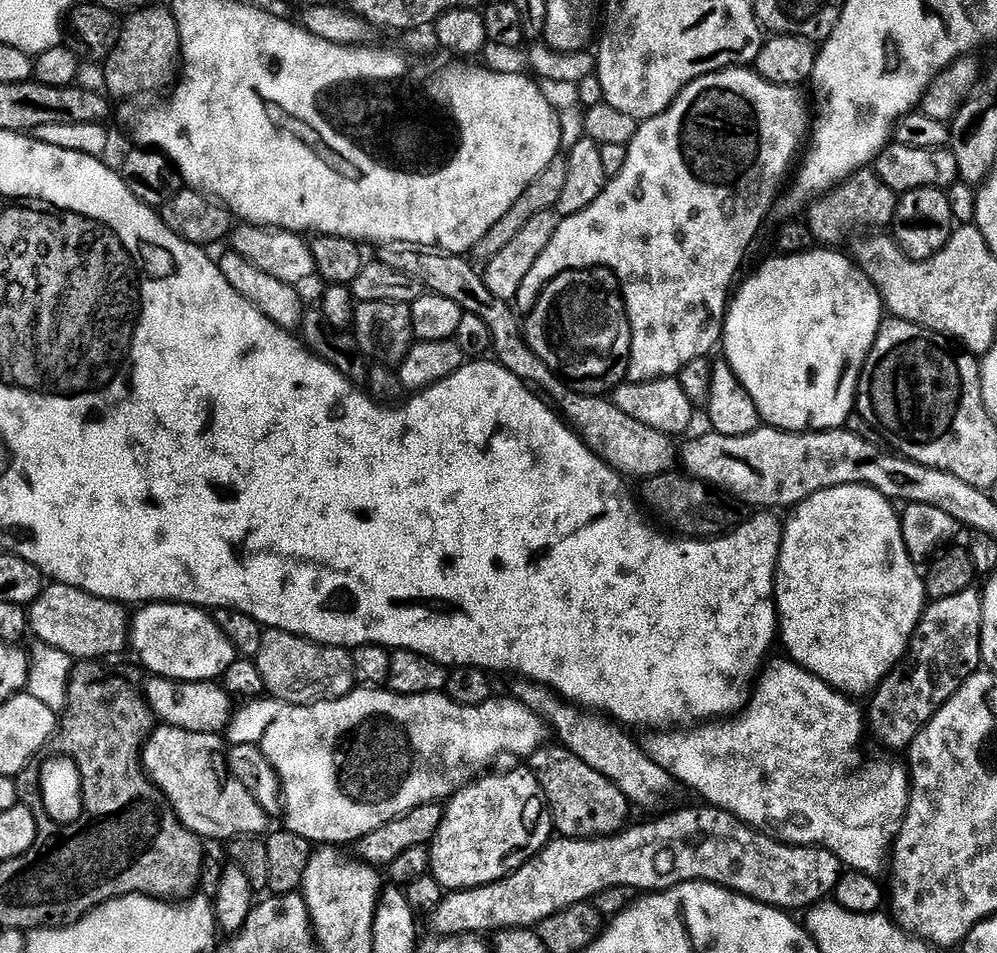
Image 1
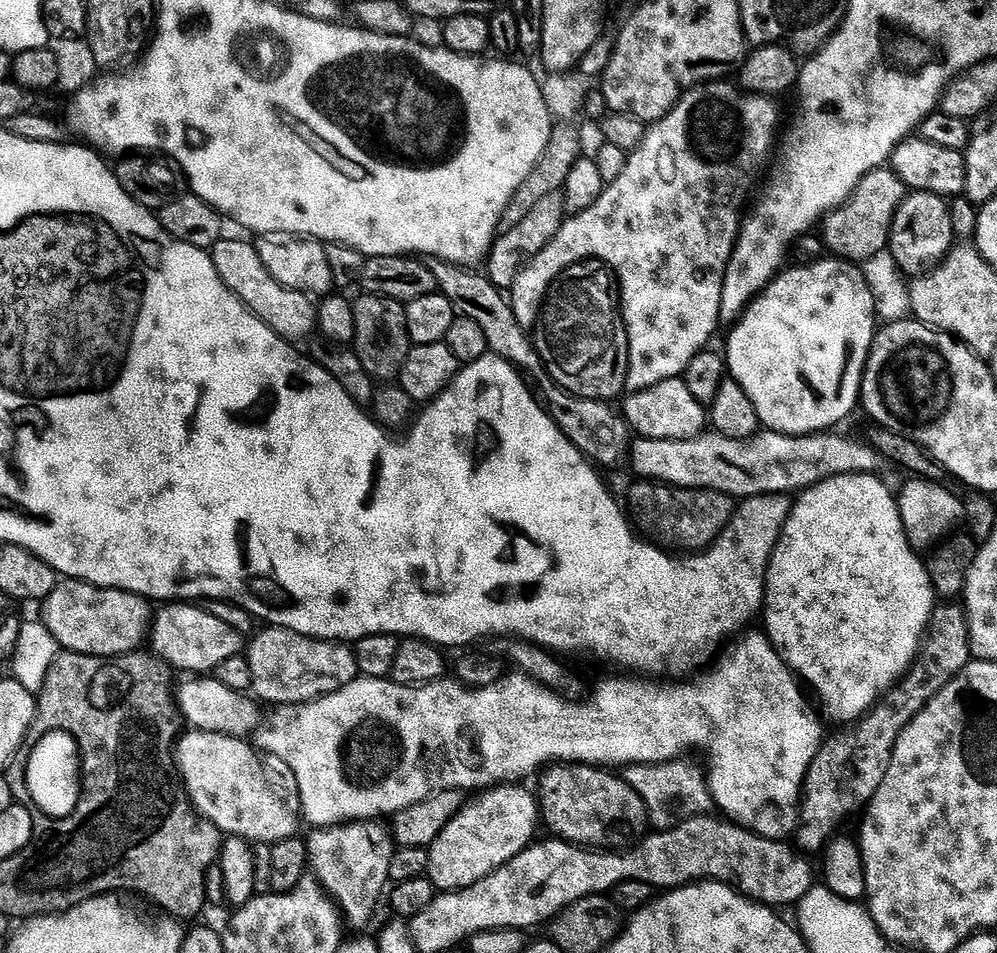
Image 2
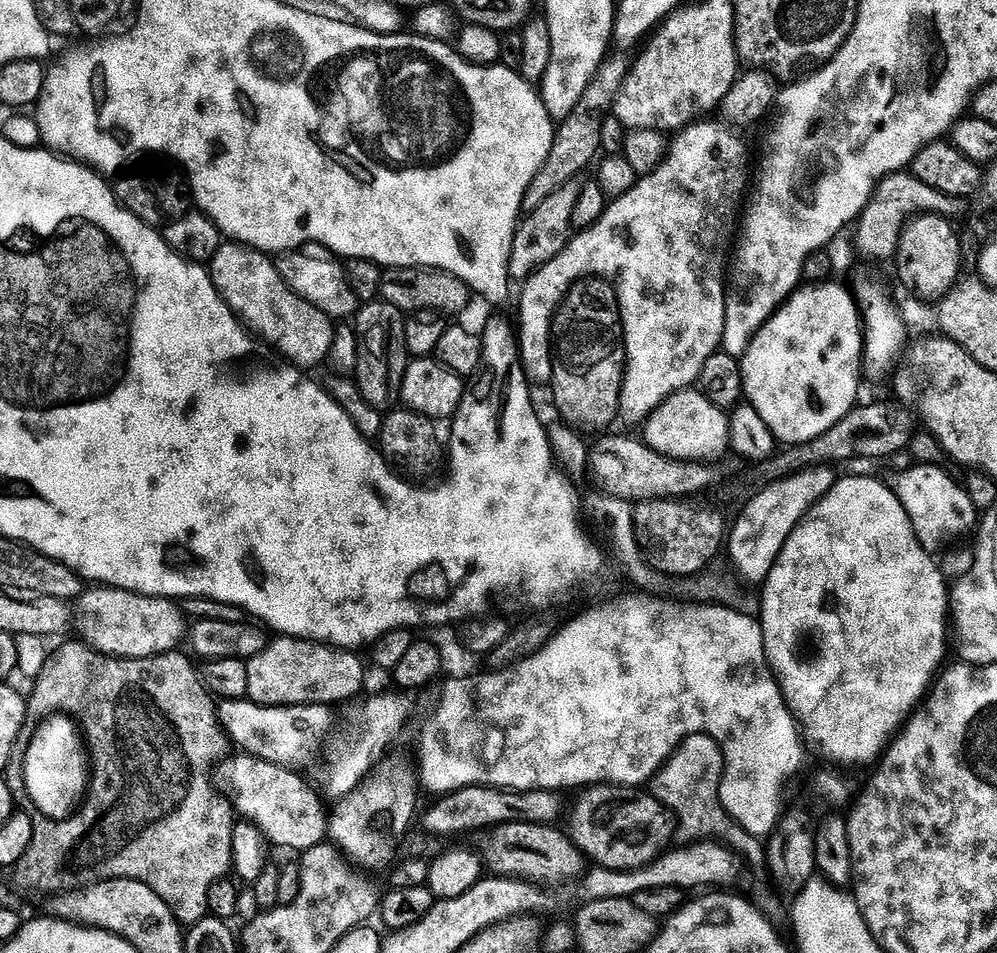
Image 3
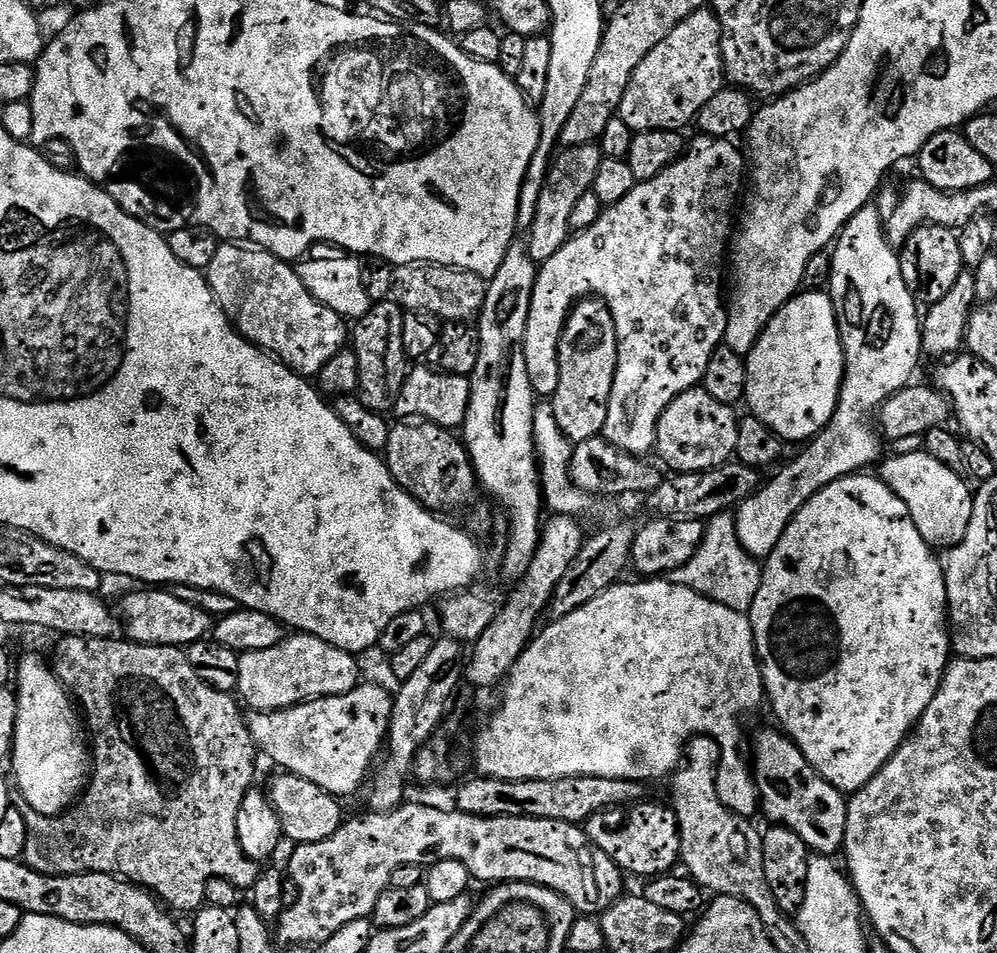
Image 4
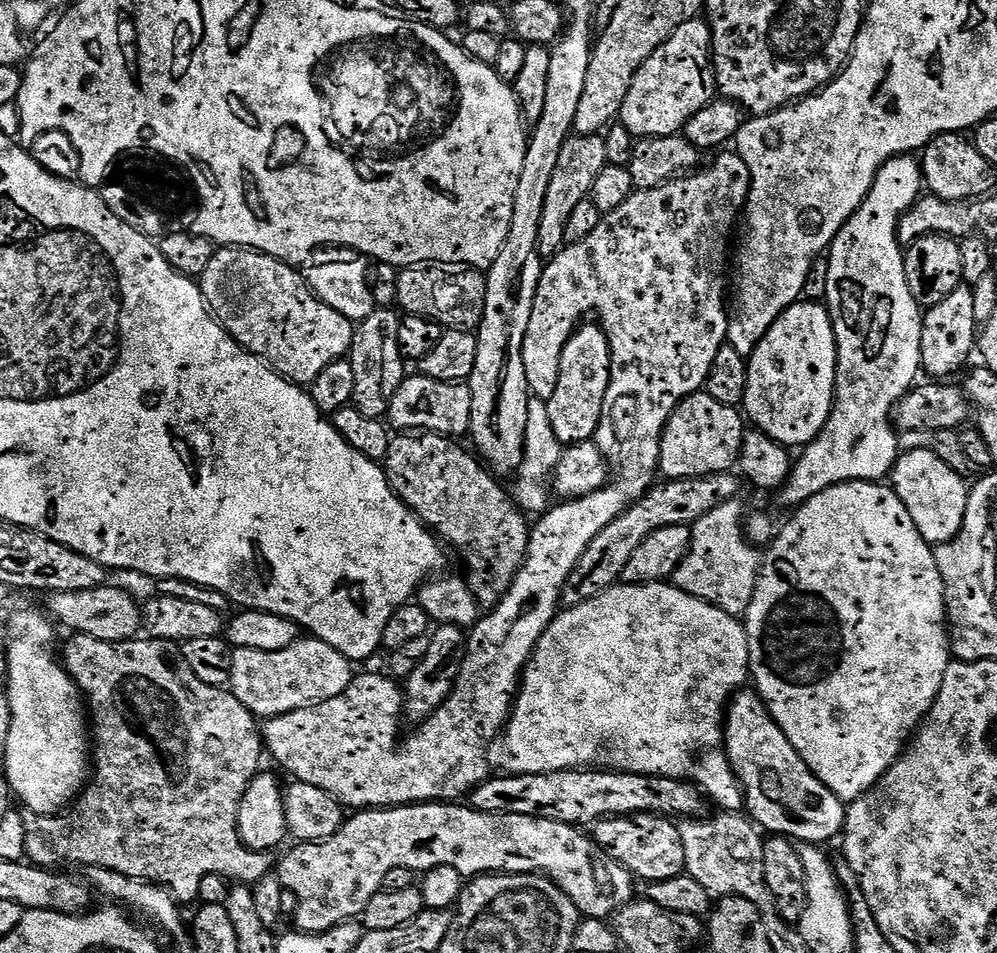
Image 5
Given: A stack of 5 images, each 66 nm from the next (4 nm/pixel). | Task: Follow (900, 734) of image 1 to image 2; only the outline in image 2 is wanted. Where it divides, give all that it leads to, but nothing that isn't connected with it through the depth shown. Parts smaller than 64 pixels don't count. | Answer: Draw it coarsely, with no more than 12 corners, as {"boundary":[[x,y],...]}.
{"boundary":[[941,603],[904,679],[831,737],[794,833],[823,853],[871,804],[900,731],[972,659],[968,615]]}

